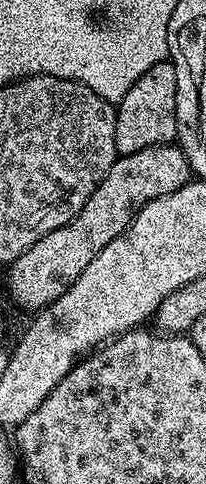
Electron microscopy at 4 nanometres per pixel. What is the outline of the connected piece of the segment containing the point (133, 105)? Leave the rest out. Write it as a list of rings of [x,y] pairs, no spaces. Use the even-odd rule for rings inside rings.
[[[166,60],[147,68],[131,88],[127,96],[116,103],[115,148],[118,155],[139,152],[152,146],[167,146],[177,142],[177,77],[172,61]]]

